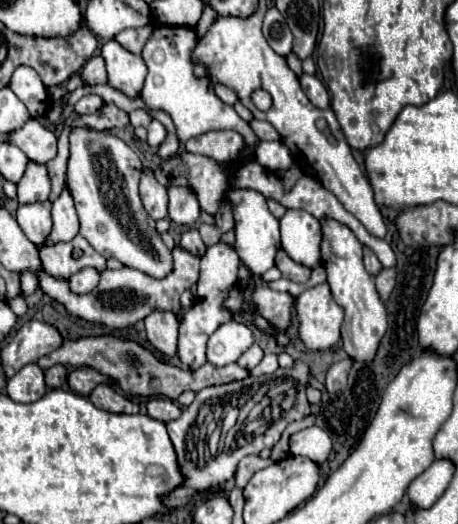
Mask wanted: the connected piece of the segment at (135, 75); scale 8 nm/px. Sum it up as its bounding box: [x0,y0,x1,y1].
[100,41,146,99]

